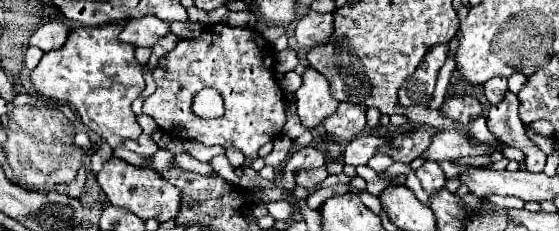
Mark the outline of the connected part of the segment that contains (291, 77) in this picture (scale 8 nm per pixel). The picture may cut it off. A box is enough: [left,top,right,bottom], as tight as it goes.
[281,71,302,94]

